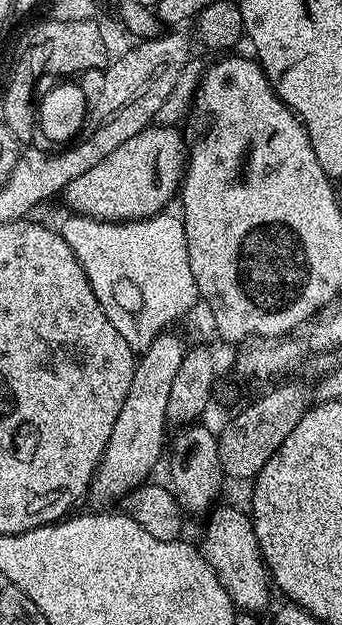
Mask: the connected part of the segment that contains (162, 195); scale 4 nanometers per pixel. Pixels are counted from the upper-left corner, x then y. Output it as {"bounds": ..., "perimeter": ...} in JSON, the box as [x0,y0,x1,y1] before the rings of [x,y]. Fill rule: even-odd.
{"bounds":[64,126,188,223],"perimeter":[[[177,126],[146,127],[136,137],[124,141],[120,149],[108,153],[100,165],[88,169],[88,173],[80,173],[64,192],[64,200],[74,210],[71,212],[105,223],[128,223],[163,214],[179,194],[188,162],[188,143],[178,131]]]}

